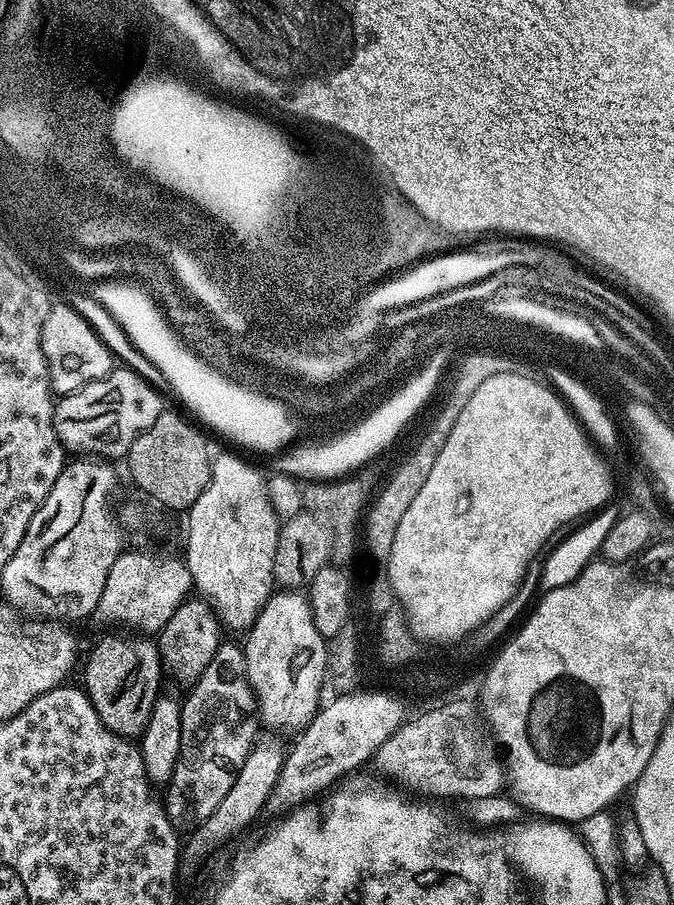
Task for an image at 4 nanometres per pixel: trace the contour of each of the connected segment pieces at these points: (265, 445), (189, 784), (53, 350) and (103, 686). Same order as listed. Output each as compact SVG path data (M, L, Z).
M100 282L95 285L92 300L102 305L109 317L116 320L118 326L124 328L125 334L132 344L149 359L165 376L168 388L176 391L177 401L181 405L189 403L200 410L200 415L212 420L216 433L244 448L253 448L256 452L279 453L289 441L288 416L276 408L276 404L268 404L268 400L260 400L260 396L248 396L248 392L240 392L240 388L232 388L228 380L220 380L216 372L208 372L204 364L196 364L188 351L176 344L176 336L164 328L164 320L160 320L160 308L152 308L148 296L140 296L141 291L132 282Z
M221 642L214 650L214 658L210 658L210 666L187 692L188 697L183 697L180 705L182 742L178 762L166 785L168 793L162 796L164 812L178 830L195 830L218 810L218 802L234 786L234 778L257 743L256 693L248 681L246 658L239 643Z
M68 302L53 306L42 328L42 354L48 362L48 377L58 394L76 392L95 380L101 380L114 367L114 355L90 323L87 315L79 316Z
M110 636L97 642L88 661L84 664L83 691L92 698L92 705L102 718L102 722L112 731L125 738L139 738L144 735L144 727L150 718L150 710L154 702L161 695L160 672L162 676L162 661L160 649L151 639L136 638L140 640L127 640L124 636Z

